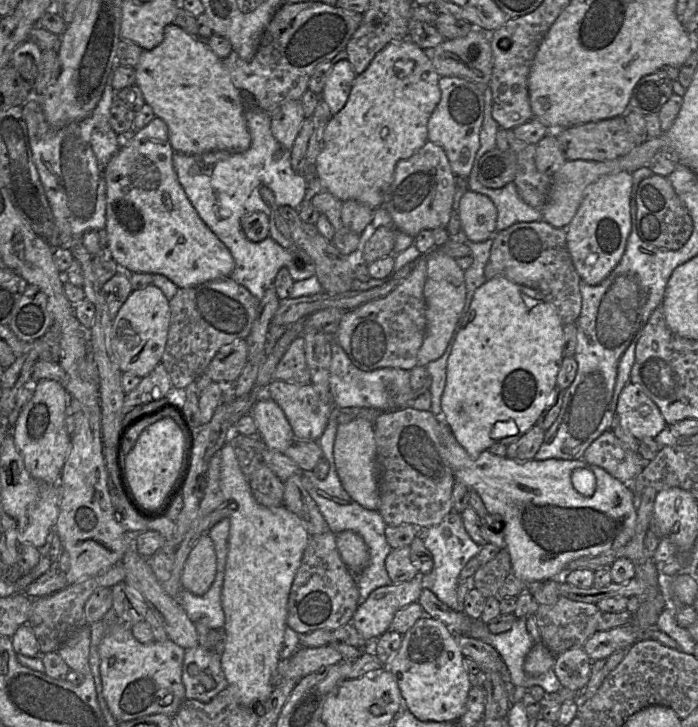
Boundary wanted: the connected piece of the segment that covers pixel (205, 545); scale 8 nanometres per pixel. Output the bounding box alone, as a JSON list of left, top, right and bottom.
[181,534,216,596]

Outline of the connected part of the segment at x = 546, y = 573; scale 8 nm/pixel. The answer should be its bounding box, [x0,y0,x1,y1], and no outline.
[439,418,637,582]

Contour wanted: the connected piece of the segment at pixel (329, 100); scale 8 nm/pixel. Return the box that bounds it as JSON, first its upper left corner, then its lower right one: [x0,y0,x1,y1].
[320,59,356,116]

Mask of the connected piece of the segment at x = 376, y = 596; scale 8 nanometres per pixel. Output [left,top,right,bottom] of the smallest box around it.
[350,573,423,641]

